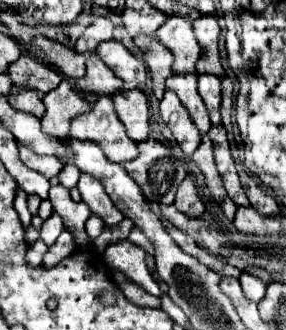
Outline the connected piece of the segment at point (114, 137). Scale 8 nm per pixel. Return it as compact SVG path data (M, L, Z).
M99 97L89 113L75 117L69 137L97 143L113 163L125 163L137 157L137 145L127 137L125 125L117 119L111 97Z

